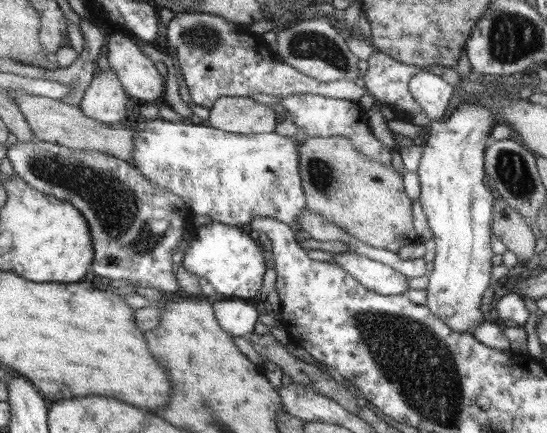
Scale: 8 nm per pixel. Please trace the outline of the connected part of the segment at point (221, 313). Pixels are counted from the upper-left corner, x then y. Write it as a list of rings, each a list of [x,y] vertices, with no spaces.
[[[216,297],[216,320],[226,332],[232,336],[246,336],[254,333],[254,325],[258,322],[258,310],[244,299]]]

